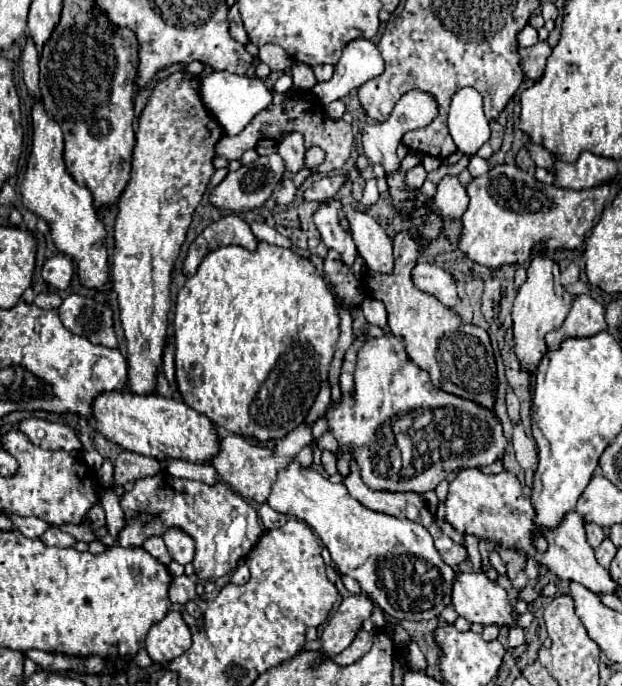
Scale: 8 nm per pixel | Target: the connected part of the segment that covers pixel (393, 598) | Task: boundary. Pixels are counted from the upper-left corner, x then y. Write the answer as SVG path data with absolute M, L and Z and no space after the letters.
M290 463L284 473L278 473L278 479L272 485L270 493L270 507L284 515L306 521L328 547L332 561L338 565L340 573L354 577L360 583L362 591L370 595L372 601L378 603L388 617L404 621L428 621L432 617L438 617L450 605L452 585L456 583L458 573L442 561L440 553L434 547L432 535L420 523L366 509L362 503L350 497L348 489L342 483L330 483L320 473L306 469L300 463Z

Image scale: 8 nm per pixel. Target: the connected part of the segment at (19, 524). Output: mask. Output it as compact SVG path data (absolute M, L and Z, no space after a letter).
M10 515L10 519L12 519L14 527L20 533L24 533L28 539L38 539L48 529L48 525L42 519L38 519L38 517L18 517L18 515Z

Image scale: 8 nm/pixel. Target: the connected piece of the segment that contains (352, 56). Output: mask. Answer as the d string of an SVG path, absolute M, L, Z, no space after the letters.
M354 39L342 49L334 77L326 83L316 83L308 93L322 105L342 99L364 81L378 77L384 71L384 61L378 47L368 39Z

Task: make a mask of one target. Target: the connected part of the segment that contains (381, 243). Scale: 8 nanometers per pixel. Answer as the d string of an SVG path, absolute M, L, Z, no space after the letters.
M344 205L342 211L348 219L358 253L366 261L366 265L378 273L392 273L392 239L386 235L386 231L376 223L374 217L364 211L358 211L350 205Z

